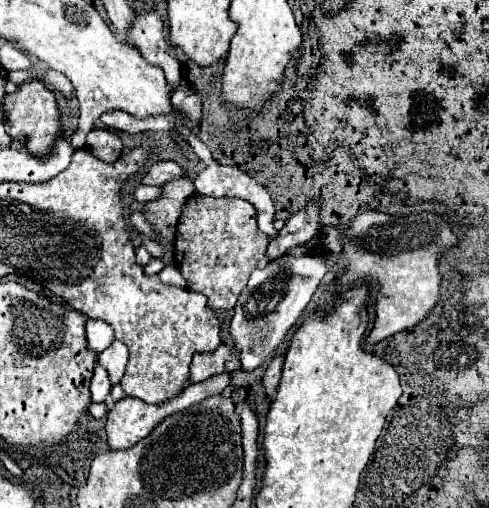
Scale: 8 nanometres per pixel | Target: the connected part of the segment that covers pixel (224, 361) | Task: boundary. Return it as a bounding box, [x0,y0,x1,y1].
[189,343,241,383]

